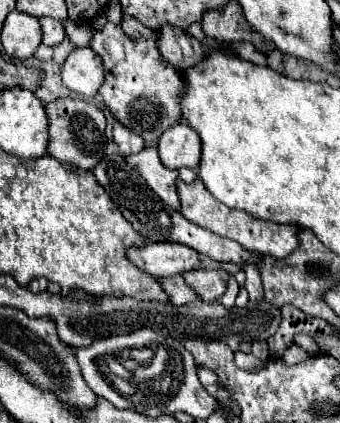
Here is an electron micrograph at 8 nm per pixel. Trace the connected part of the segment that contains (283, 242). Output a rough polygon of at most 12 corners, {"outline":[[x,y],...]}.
{"outline":[[178,179],[180,213],[248,251],[282,259],[300,227],[262,221]]}

